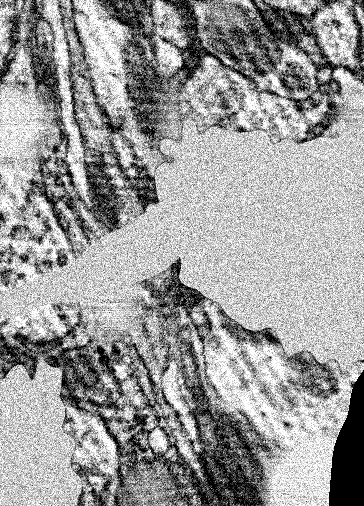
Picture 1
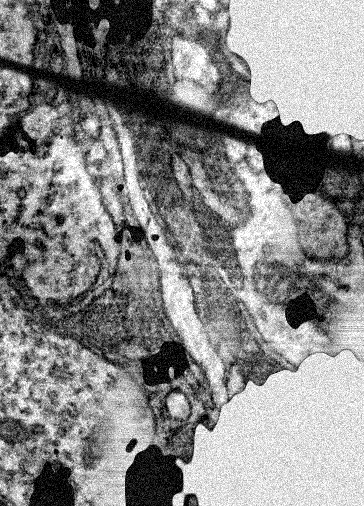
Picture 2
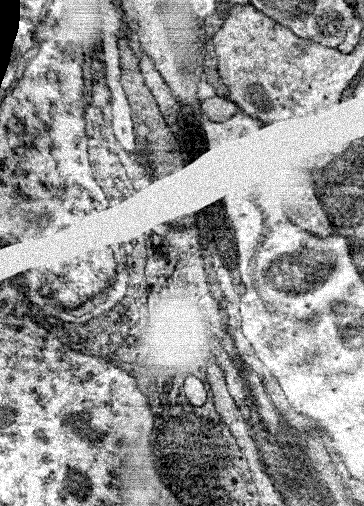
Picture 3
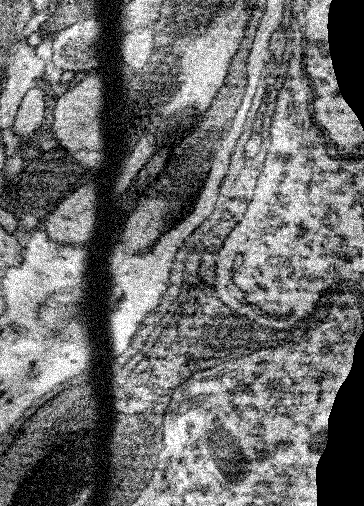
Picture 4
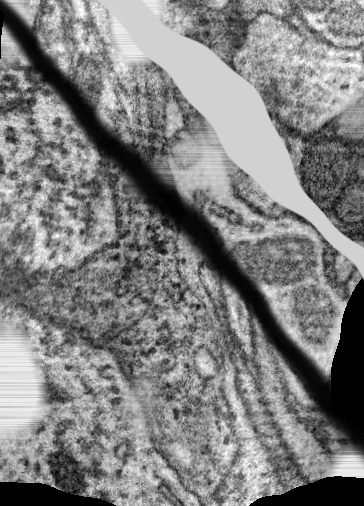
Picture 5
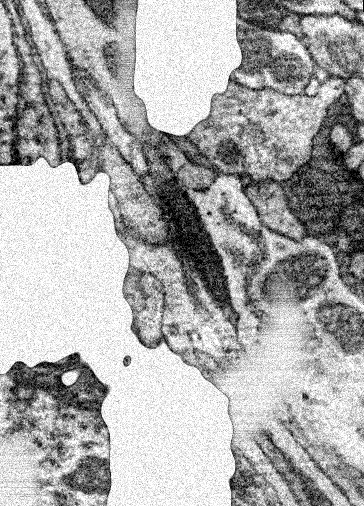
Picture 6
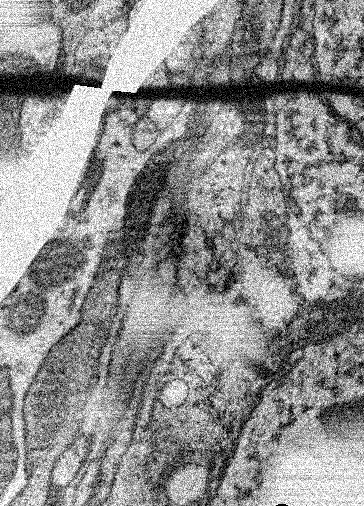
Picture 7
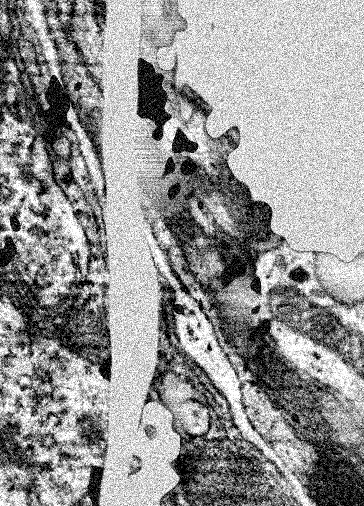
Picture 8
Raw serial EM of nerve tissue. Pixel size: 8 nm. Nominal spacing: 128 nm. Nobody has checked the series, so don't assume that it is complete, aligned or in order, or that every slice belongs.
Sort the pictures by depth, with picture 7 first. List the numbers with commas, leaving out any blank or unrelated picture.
7, 5, 6, 3, 1, 4, 2, 8

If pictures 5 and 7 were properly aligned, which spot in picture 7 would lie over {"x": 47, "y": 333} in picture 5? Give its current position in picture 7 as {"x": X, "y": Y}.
{"x": 306, "y": 350}

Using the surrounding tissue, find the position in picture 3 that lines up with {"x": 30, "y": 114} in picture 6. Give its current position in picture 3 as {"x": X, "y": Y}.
{"x": 61, "y": 9}

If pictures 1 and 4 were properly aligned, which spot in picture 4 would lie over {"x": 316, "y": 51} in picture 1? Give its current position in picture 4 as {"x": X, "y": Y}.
{"x": 63, "y": 17}

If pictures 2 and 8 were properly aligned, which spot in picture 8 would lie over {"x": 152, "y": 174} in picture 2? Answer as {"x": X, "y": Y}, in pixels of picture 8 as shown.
{"x": 159, "y": 206}

